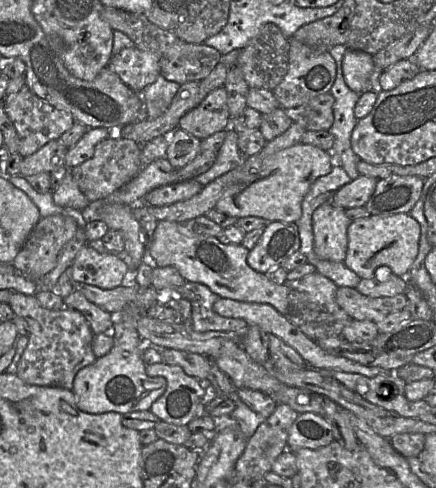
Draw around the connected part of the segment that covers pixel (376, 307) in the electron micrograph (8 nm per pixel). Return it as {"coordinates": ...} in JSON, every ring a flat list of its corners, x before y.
{"coordinates":[[338,287,336,301,351,319,377,323,387,315,406,308,407,296,400,293,391,297,372,298,360,293,356,288]]}

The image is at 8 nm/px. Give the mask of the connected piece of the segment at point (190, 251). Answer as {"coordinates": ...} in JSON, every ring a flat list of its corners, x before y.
{"coordinates":[[168,220,157,223,152,244,147,251,150,263,156,267,172,266,186,281,205,284,222,298,269,304,282,315,287,315,288,283,273,283,265,273,253,270,247,263,250,250,241,244,224,245,215,237,189,230,183,223]]}

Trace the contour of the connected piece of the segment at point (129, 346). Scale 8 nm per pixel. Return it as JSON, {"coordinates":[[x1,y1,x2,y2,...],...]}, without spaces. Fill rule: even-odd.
{"coordinates":[[130,303,125,309,114,315,112,336,114,344,106,355,97,358,92,364,80,369,74,377,73,392,78,408,89,414,118,412,127,414,135,411,150,410,151,405,163,395,166,379,150,377,146,374,143,360,145,343,137,332,140,308]]}

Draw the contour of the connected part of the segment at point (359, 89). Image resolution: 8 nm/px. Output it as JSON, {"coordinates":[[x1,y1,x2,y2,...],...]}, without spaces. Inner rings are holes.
{"coordinates":[[347,49,342,61,342,71,348,87,356,93,363,93,374,71,373,55]]}

